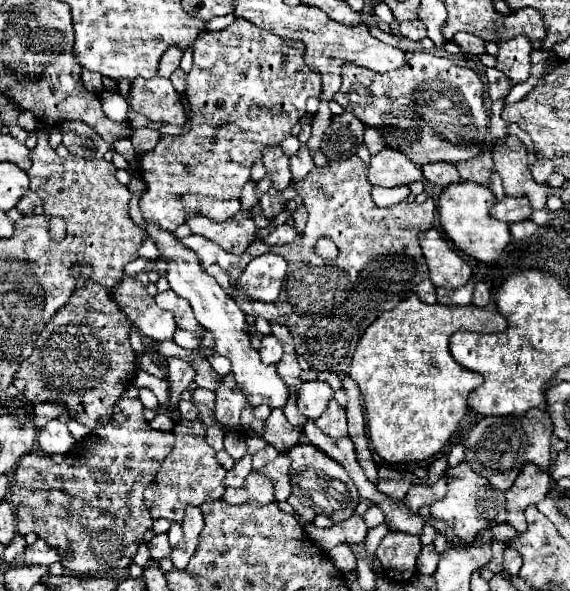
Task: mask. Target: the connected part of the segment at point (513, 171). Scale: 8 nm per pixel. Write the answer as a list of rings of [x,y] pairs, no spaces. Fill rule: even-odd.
[[[509,136],[493,148],[493,164],[503,180],[503,190],[507,196],[527,196],[533,210],[545,208],[549,194],[545,192],[545,186],[531,178],[527,152],[517,136]]]

